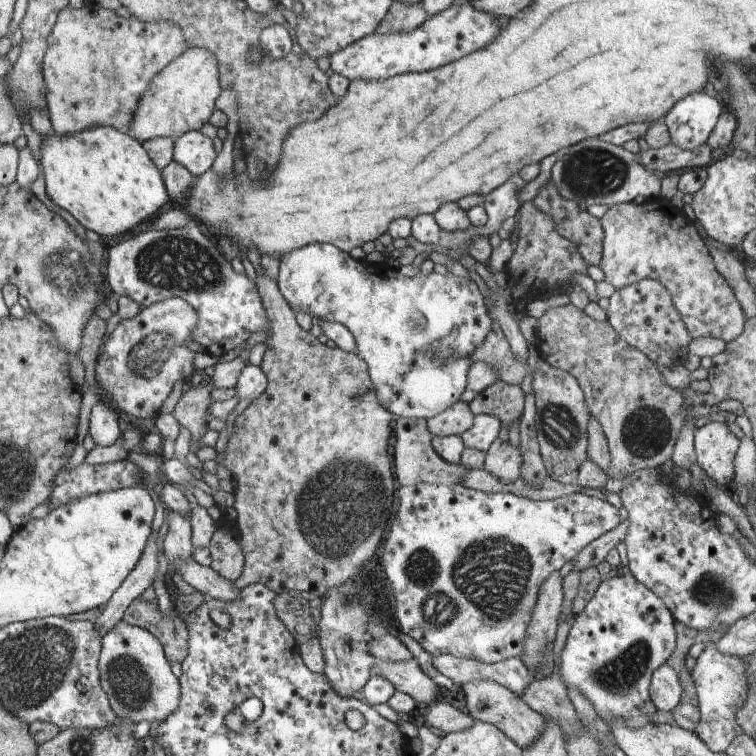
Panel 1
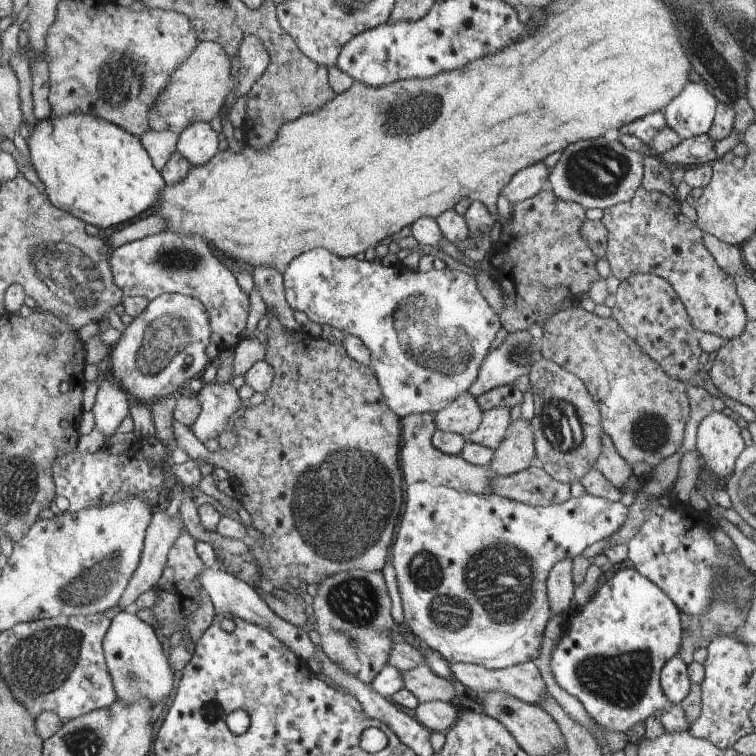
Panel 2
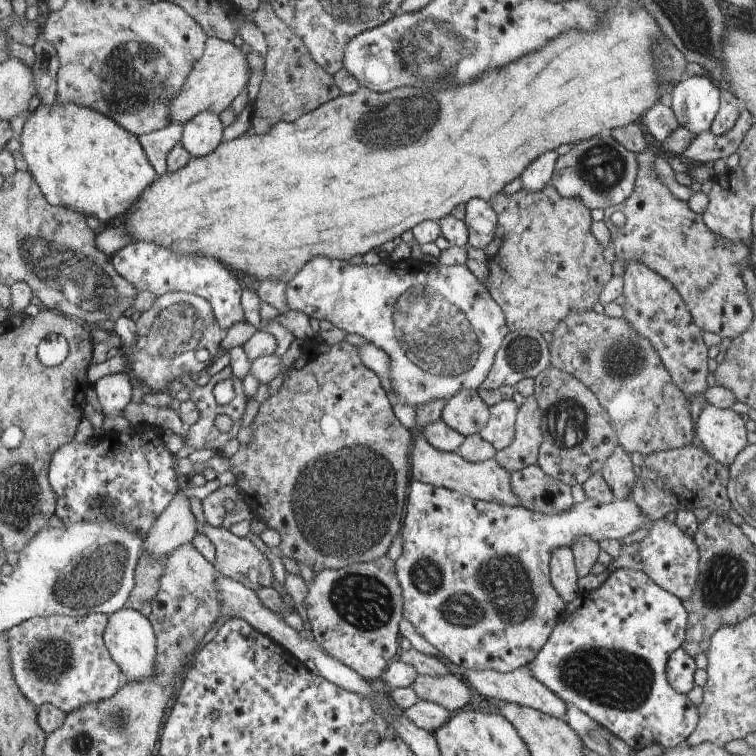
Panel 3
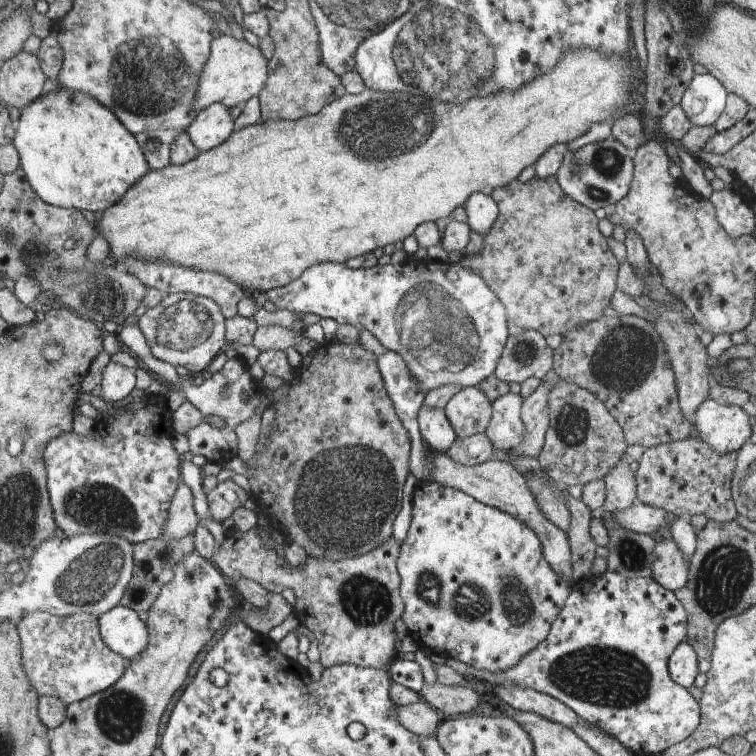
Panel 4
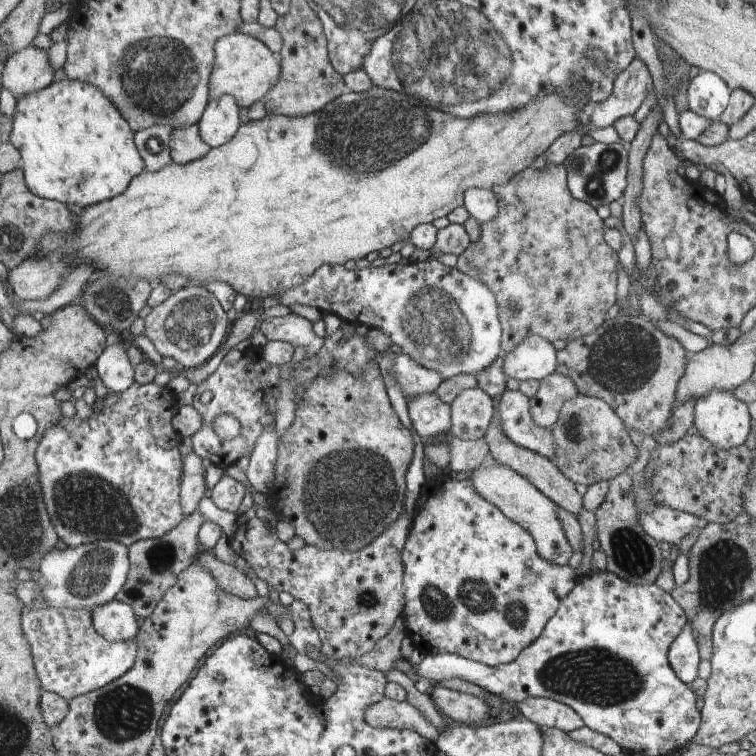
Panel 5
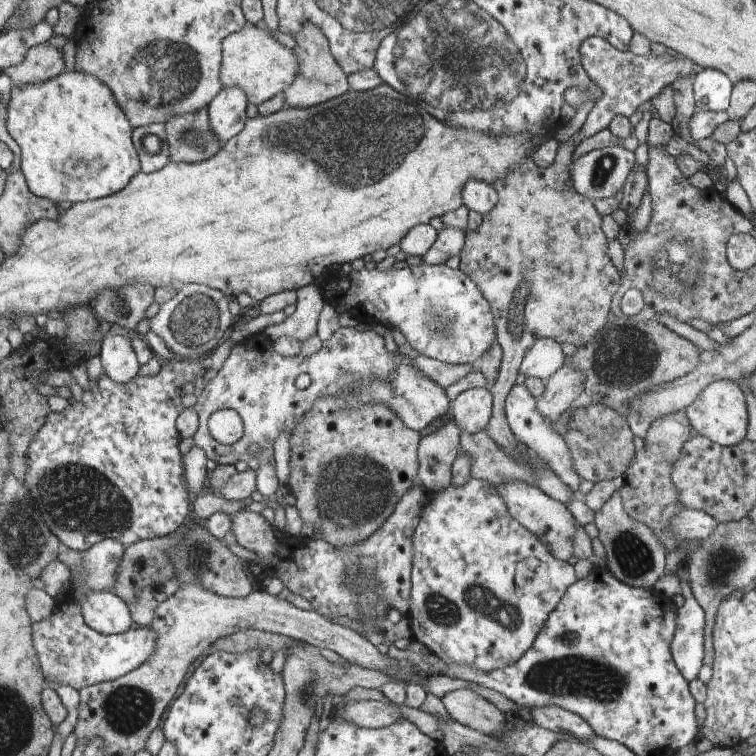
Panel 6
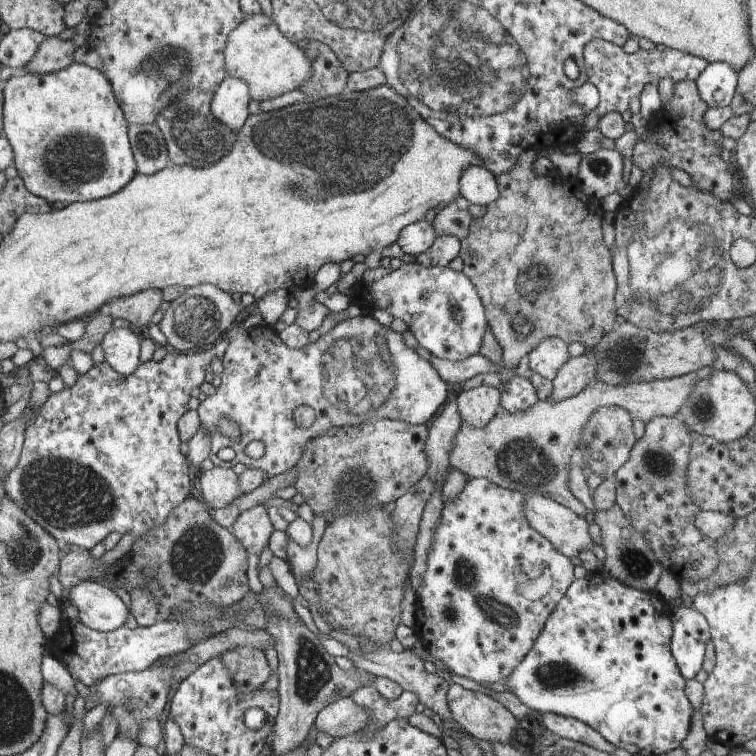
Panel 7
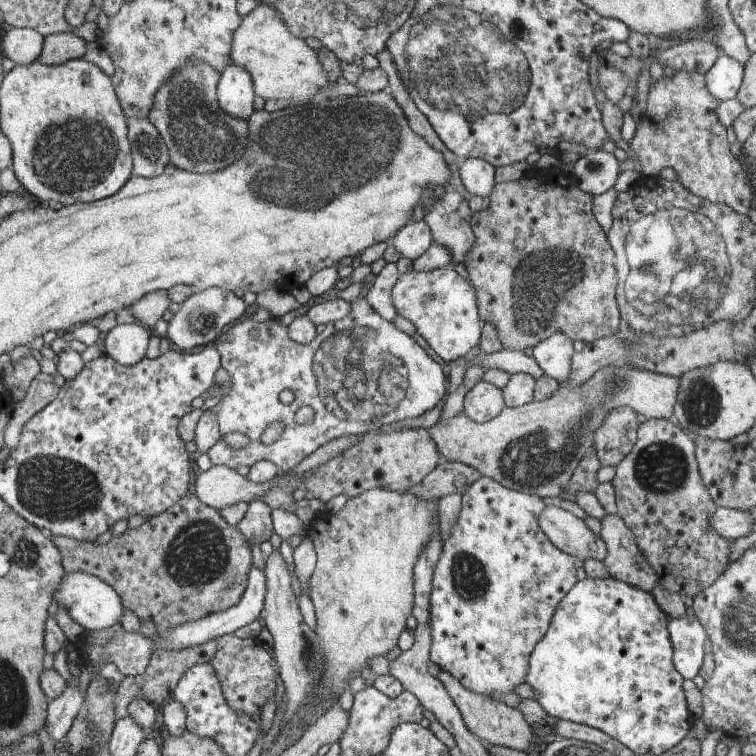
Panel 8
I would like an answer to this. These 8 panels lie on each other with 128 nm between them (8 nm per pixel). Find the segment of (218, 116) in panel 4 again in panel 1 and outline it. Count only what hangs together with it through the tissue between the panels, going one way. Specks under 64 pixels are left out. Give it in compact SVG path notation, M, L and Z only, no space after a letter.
M200 130L188 132L173 142L173 160L183 165L194 178L209 172L214 158L213 140Z

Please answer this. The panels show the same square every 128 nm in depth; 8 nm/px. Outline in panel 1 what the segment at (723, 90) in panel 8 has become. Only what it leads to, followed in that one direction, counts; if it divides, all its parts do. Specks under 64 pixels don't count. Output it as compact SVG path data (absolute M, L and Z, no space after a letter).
M704 92L680 100L663 118L671 144L686 151L698 151L707 144L724 110L720 100Z

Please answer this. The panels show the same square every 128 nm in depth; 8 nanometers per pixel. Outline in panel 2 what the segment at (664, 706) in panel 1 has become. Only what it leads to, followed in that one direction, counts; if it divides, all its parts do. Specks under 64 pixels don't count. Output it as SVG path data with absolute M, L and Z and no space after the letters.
M678 654L662 669L661 684L671 704L680 704L687 698L692 683L687 674L687 666Z

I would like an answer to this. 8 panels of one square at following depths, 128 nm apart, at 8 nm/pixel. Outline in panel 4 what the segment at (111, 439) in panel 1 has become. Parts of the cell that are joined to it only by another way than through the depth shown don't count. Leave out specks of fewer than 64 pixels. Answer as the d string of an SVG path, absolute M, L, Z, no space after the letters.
M110 360L102 371L100 383L101 397L114 405L122 404L129 399L134 390L134 371L118 362Z

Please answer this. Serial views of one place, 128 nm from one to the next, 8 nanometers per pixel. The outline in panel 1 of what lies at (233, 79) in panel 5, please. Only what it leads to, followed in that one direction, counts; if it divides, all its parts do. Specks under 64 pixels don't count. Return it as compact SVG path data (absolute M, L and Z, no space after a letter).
M188 49L178 59L172 60L172 63L152 80L152 84L140 98L129 132L133 132L136 140L140 142L157 137L176 140L188 132L200 130L208 122L218 96L220 84L216 58L207 49Z

